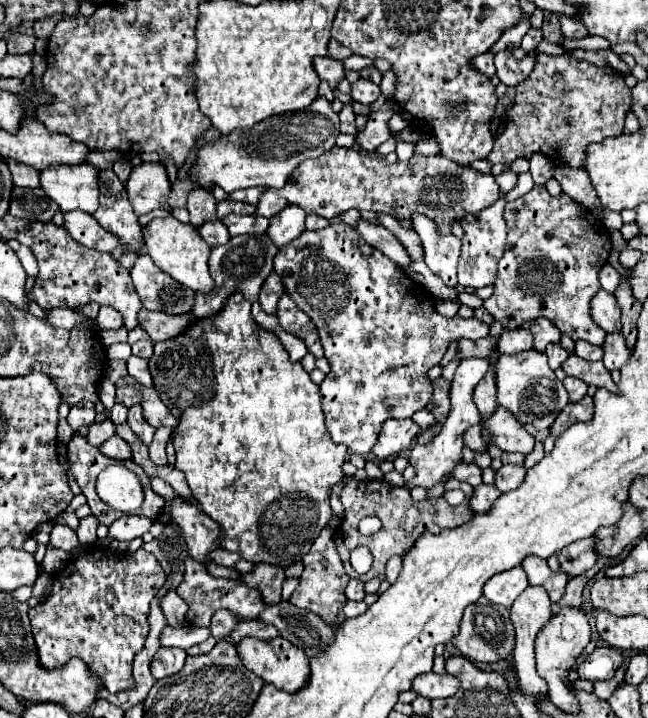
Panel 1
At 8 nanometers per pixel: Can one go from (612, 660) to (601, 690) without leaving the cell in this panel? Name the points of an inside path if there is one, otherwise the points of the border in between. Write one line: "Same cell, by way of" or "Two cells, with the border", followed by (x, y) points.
Two cells, with the border (593, 683), (596, 683), (597, 681), (608, 681), (614, 679), (616, 672), (618, 671), (618, 668), (621, 668), (625, 664), (625, 657), (627, 655)

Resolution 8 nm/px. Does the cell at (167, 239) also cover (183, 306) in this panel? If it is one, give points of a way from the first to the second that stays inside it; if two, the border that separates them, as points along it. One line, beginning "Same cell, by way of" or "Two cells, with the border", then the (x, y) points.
Two cells, with the border (145, 253), (150, 256), (158, 268), (161, 268), (174, 280), (180, 282), (180, 284), (194, 290), (195, 293)

